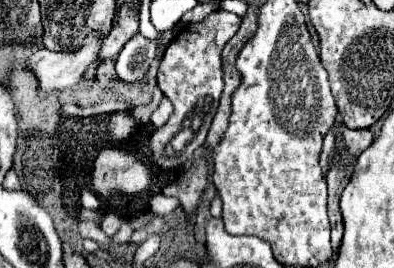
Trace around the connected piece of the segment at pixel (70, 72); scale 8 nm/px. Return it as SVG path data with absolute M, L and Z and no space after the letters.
M91 32L83 46L75 52L55 52L55 50L37 50L27 64L35 72L39 86L43 92L59 92L63 88L75 86L89 64L95 60L95 56L101 50L99 32Z

